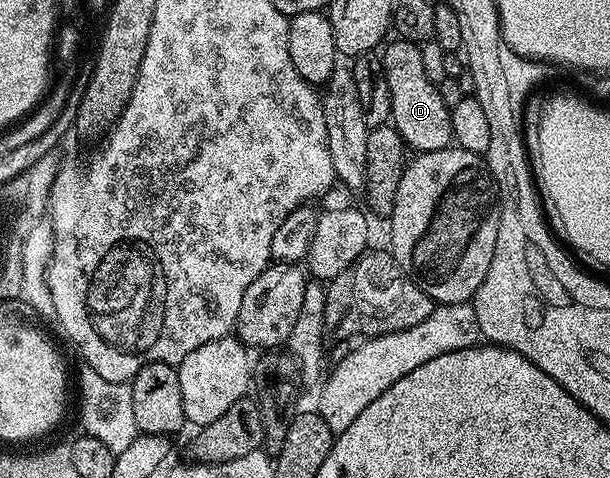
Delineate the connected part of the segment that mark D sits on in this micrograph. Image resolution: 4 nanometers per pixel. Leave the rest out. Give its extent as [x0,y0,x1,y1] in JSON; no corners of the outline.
[379,40,454,153]

